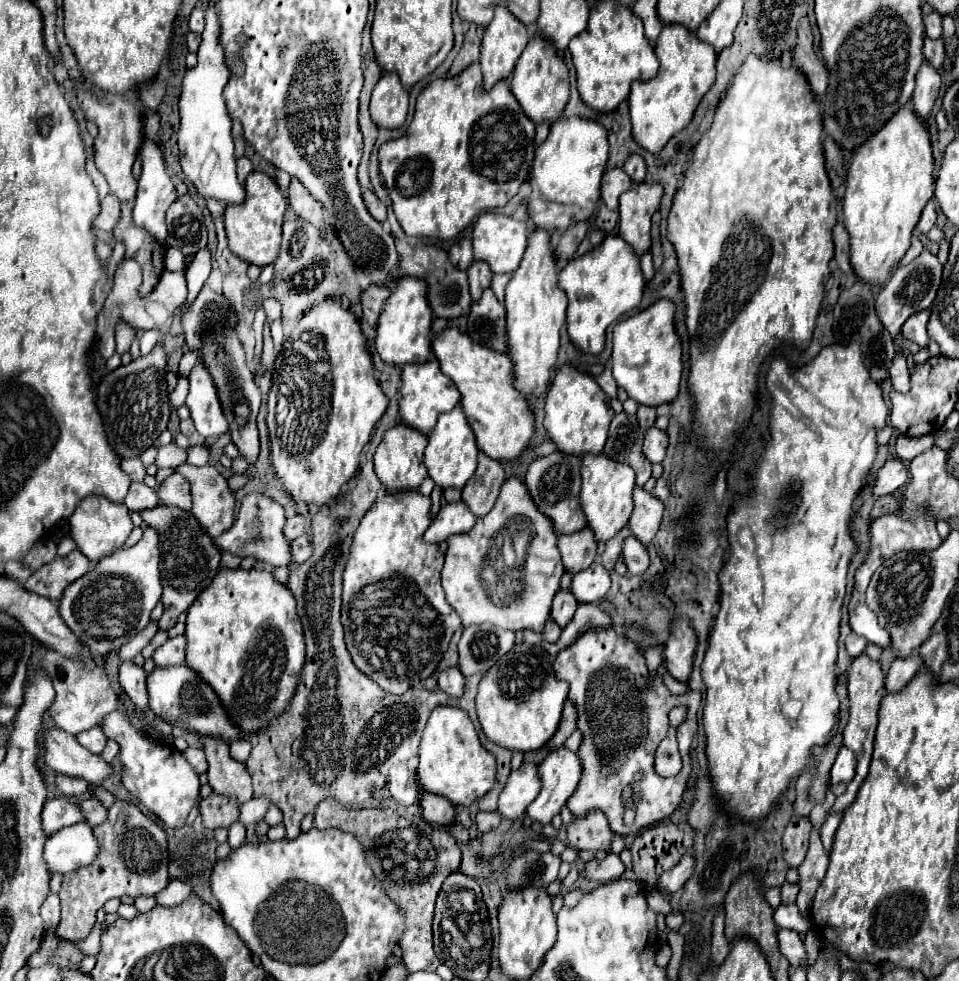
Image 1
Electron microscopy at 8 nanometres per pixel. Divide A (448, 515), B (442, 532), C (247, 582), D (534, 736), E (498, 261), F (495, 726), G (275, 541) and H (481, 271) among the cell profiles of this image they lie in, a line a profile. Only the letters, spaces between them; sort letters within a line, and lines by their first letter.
A B
C
D F
E
G
H

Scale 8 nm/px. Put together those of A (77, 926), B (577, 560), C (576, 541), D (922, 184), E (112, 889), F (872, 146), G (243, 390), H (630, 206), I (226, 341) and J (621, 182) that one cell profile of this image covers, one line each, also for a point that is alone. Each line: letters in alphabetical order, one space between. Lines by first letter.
A E
B C
D F
G I
H
J

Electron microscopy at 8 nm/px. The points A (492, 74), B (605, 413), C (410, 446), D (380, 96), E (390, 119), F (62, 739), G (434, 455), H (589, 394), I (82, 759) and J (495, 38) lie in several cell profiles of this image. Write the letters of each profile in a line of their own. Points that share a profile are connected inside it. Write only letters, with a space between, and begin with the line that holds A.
A J
B H
C
D E
F I
G

